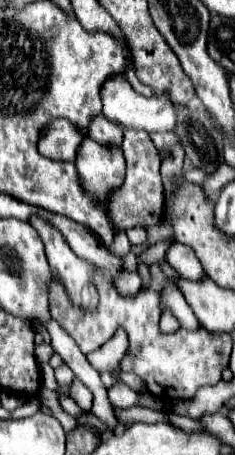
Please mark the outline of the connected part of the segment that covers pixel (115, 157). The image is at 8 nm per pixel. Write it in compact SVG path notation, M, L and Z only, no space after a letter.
M91 138L81 142L75 166L83 190L87 190L99 206L109 200L109 194L117 190L125 178L123 150L101 146Z

